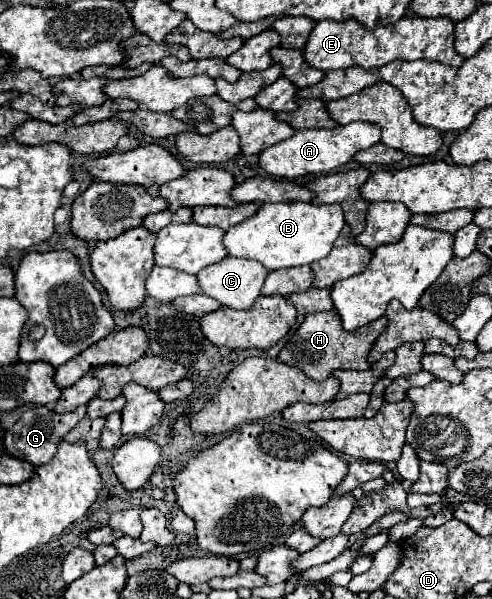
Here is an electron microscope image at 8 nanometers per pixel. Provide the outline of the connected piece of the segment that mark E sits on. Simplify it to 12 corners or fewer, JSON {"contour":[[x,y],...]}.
{"contour":[[403,16],[393,26],[321,20],[305,60],[327,72],[393,60],[459,68],[453,22]]}

